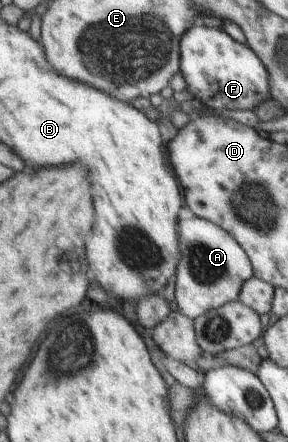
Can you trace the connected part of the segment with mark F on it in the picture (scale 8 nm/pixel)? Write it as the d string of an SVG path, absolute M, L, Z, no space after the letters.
M194 24L188 28L179 43L180 72L186 80L186 89L195 100L208 109L219 110L250 110L256 108L262 102L272 103L270 94L270 80L264 64L260 58L246 44L240 44L219 28L208 28L202 24Z

